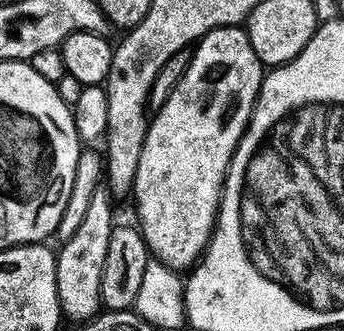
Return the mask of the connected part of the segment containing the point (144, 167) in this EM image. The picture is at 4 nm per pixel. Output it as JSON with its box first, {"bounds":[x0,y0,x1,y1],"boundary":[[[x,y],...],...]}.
{"bounds":[134,27,266,272],"boundary":[[[220,27],[208,34],[205,39],[200,40],[198,46],[192,51],[192,60],[182,77],[182,81],[174,89],[174,93],[170,93],[170,99],[166,101],[166,105],[162,105],[162,109],[151,116],[146,145],[142,149],[142,161],[138,165],[134,200],[136,199],[136,211],[140,214],[138,226],[144,232],[144,240],[148,243],[149,252],[154,256],[155,262],[164,263],[172,271],[191,272],[192,268],[204,258],[204,252],[208,249],[208,242],[211,241],[212,233],[216,230],[216,219],[220,216],[220,199],[224,196],[224,181],[228,176],[234,153],[252,120],[260,90],[264,84],[265,74],[266,68],[261,63],[258,53],[254,53],[254,45],[250,45],[247,30],[240,27]]]}

